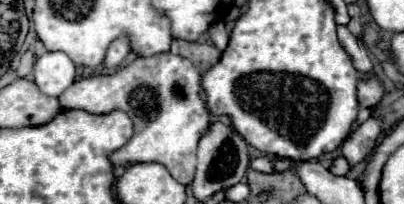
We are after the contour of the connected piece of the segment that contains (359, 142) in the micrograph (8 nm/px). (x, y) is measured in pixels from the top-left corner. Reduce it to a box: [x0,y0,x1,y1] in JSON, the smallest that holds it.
[340,119,380,165]

